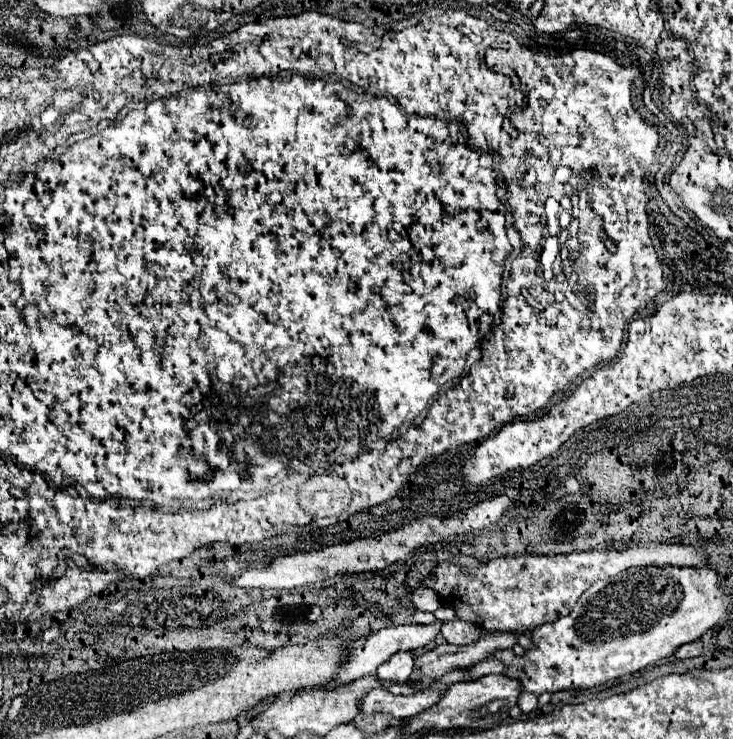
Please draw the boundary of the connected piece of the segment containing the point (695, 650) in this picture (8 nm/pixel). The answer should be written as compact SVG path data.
M696 640L696 642L692 642L692 644L686 644L686 646L680 646L680 648L674 652L674 656L680 658L680 660L684 660L684 658L694 658L694 656L700 656L700 654L702 654L702 642L700 642L700 640Z

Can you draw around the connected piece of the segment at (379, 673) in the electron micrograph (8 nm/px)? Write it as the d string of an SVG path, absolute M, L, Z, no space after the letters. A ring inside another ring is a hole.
M404 650L404 652L396 652L390 660L386 660L378 670L376 670L376 678L384 680L384 682L406 682L410 678L414 670L414 654Z

